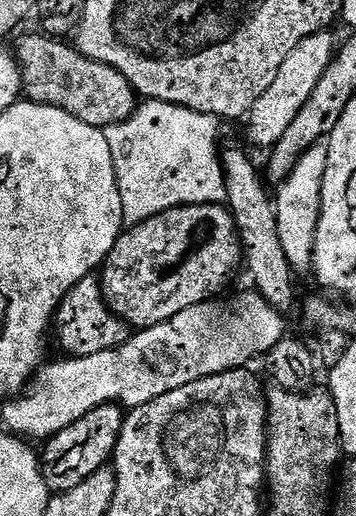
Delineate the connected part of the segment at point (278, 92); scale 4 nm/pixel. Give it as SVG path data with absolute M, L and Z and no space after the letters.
M325 30L313 33L313 37L305 37L305 41L301 41L301 45L297 45L297 49L285 57L281 69L277 69L273 85L269 85L269 89L257 97L257 105L253 105L245 120L247 131L257 146L264 149L275 147L285 134L285 129L289 129L289 125L296 119L297 113L301 113L305 101L309 101L313 89L317 89L317 81L321 81L325 69L329 69L331 60L335 58L337 39L335 43L331 34L330 30Z

